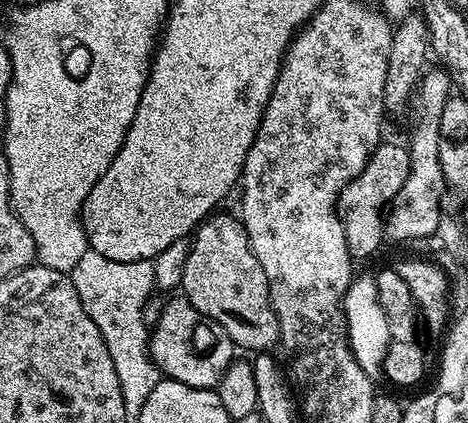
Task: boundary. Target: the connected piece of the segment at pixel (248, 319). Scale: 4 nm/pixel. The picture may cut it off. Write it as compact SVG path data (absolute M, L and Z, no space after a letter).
M223 211L215 212L206 218L192 234L188 245L186 262L182 268L181 292L186 300L204 315L208 315L224 331L228 331L239 350L254 349L253 351L270 351L279 344L277 317L270 302L269 283L263 267L257 262L256 255L249 245L248 235L244 231L241 220L237 216L229 217Z

